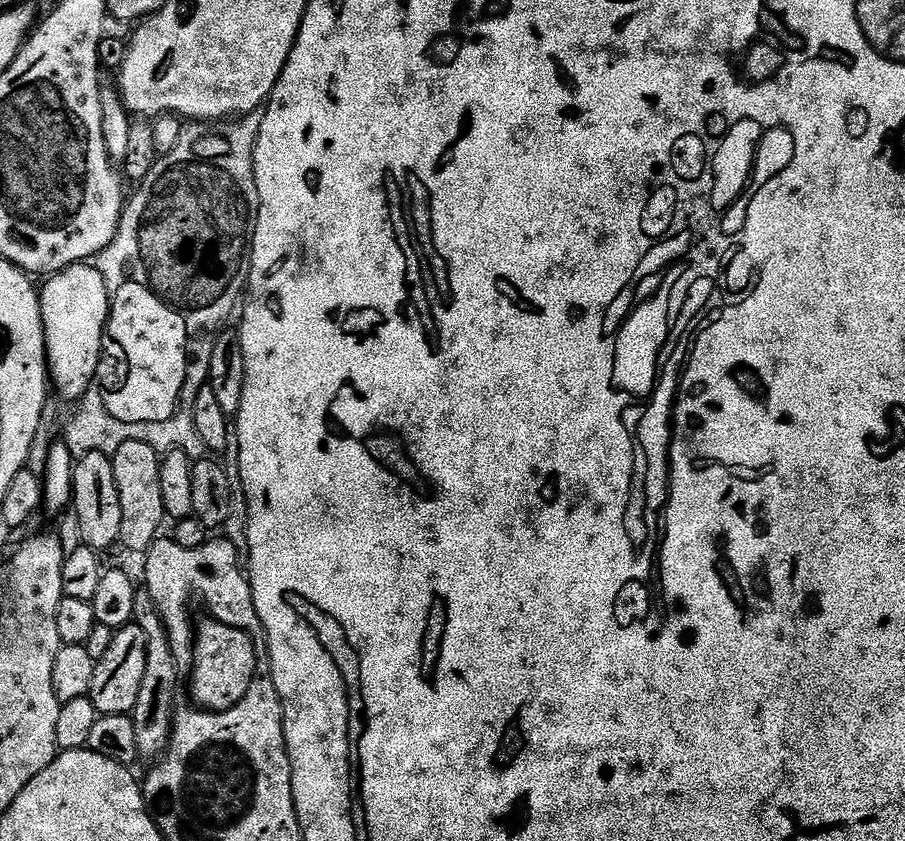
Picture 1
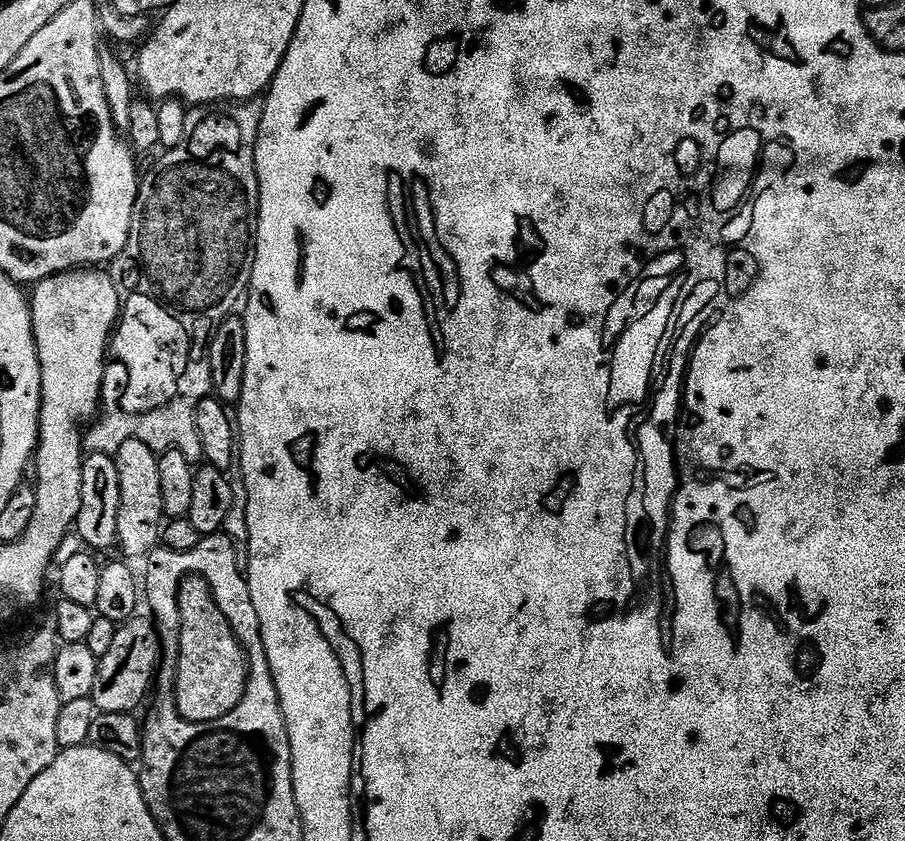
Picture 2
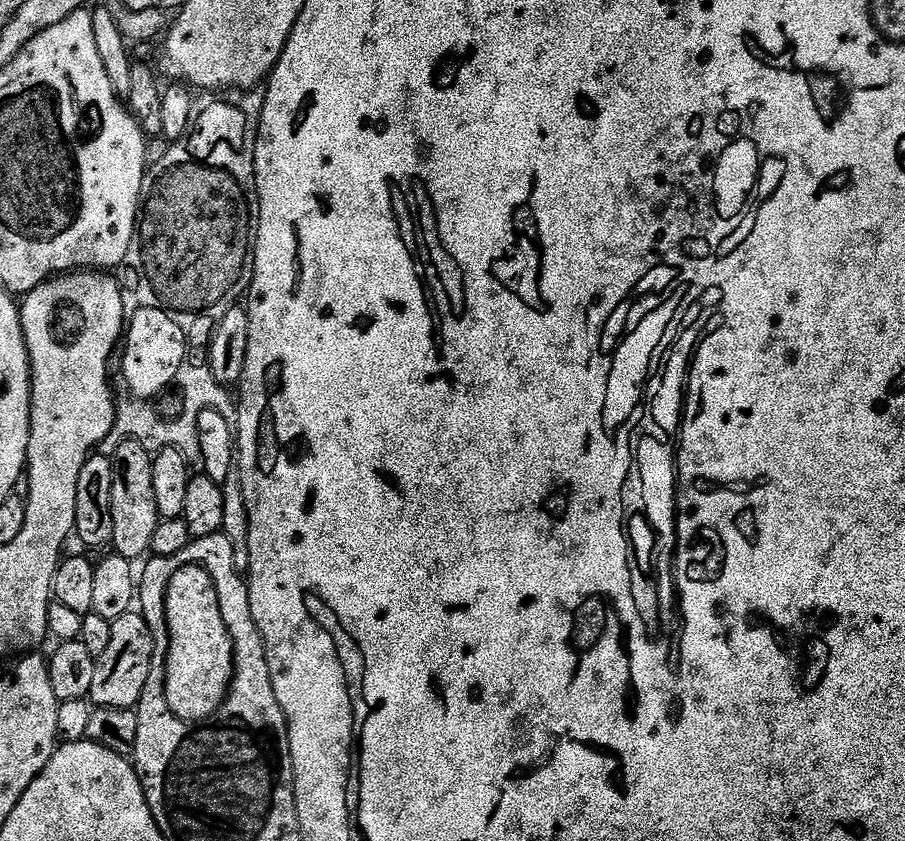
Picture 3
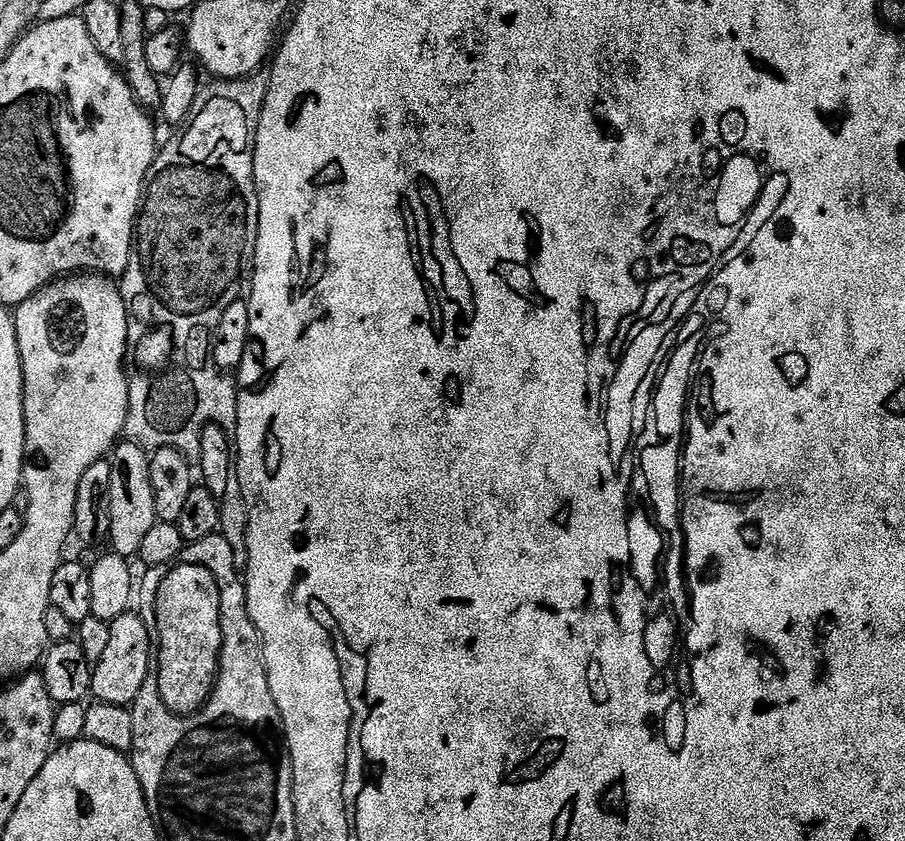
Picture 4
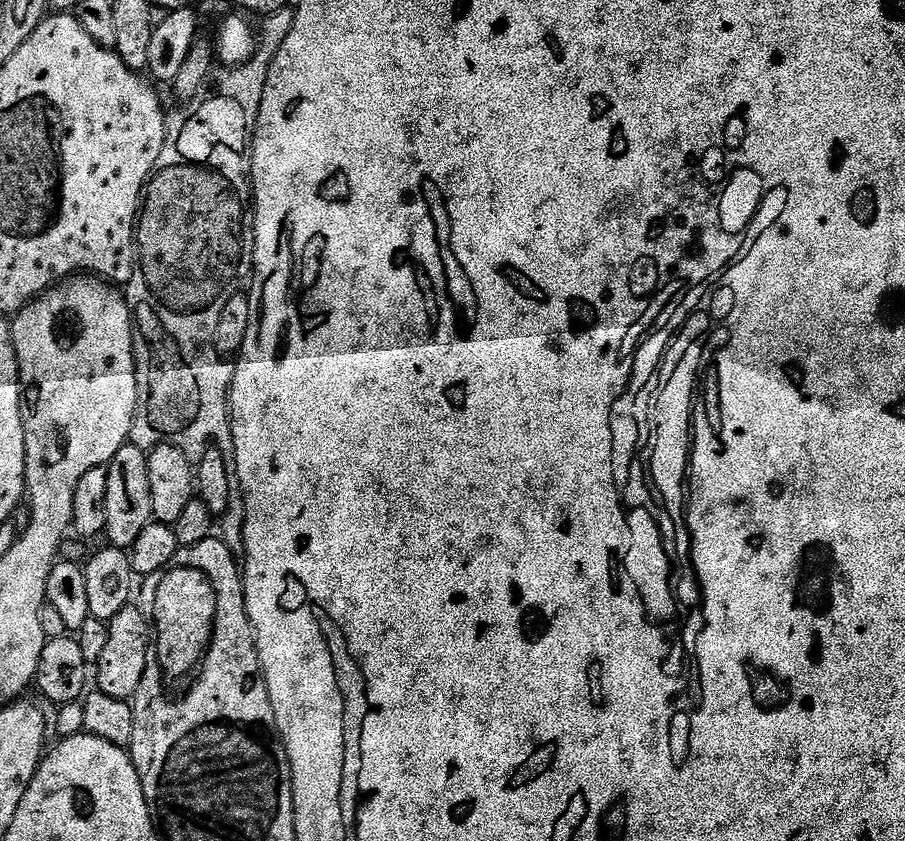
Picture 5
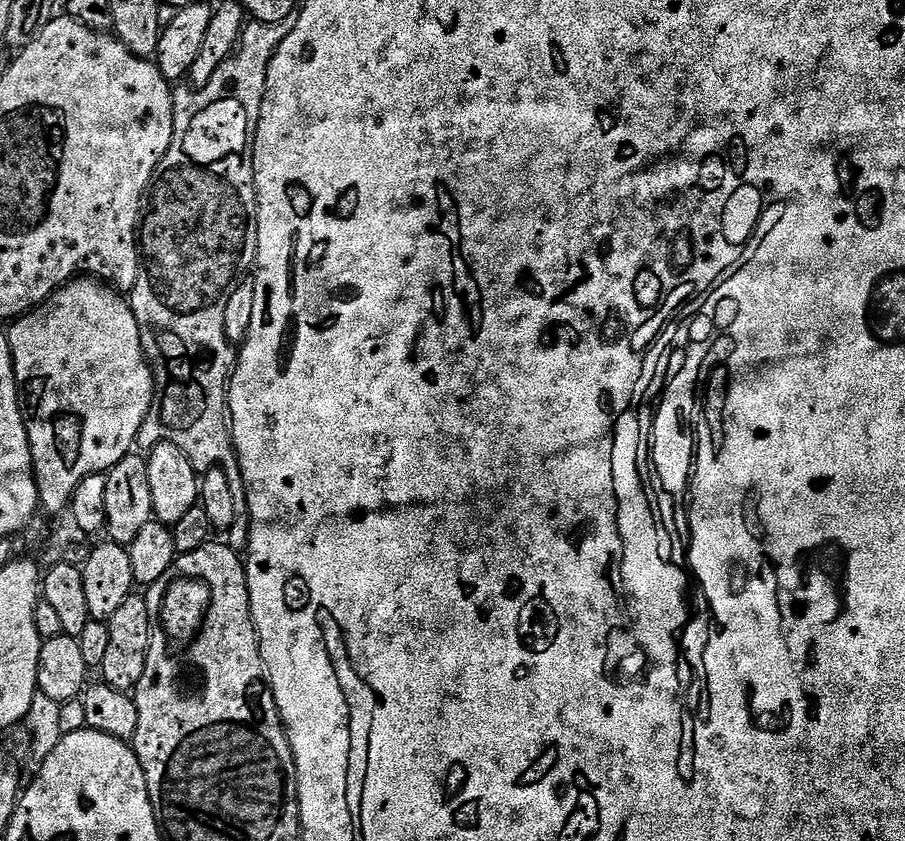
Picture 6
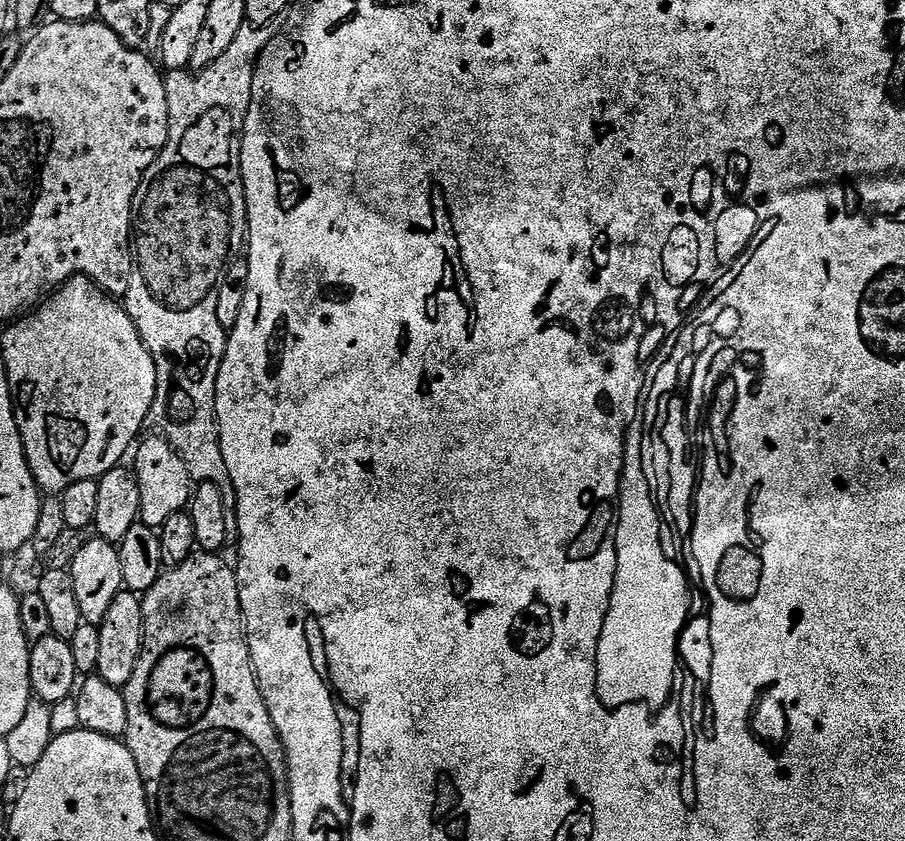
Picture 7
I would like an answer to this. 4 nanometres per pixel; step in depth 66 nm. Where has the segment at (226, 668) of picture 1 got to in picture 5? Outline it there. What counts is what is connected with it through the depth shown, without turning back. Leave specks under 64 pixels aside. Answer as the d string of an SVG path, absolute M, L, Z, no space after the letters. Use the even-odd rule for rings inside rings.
M171 567L159 580L152 612L150 608L155 632L154 656L159 662L161 673L167 679L176 680L188 673L191 675L207 651L216 620L217 595L208 576L193 568Z

